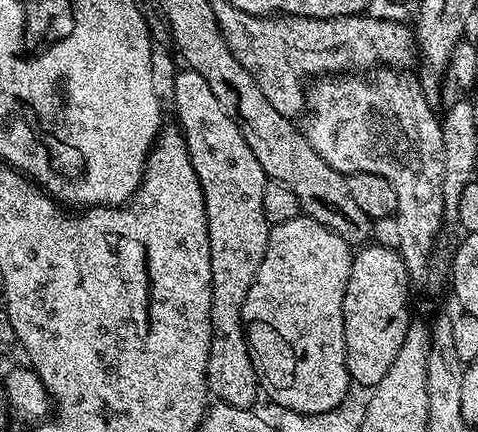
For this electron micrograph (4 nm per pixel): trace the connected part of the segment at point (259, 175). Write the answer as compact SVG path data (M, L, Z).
M183 67L181 71L174 76L174 112L178 115L179 122L177 121L177 123L180 125L182 137L186 140L188 154L192 158L192 166L196 170L196 178L200 178L206 217L208 218L208 242L212 258L212 310L210 311L210 349L206 362L206 387L209 395L215 401L231 404L237 408L250 408L253 405L253 400L260 396L260 385L254 363L250 357L250 348L246 344L246 333L242 327L242 307L244 306L244 298L248 298L248 290L256 278L256 270L260 270L260 262L264 262L264 250L268 250L268 238L272 227L264 218L264 186L268 183L268 177L266 171L260 166L260 162L256 162L256 154L252 154L248 142L244 142L244 134L240 134L240 126L236 122L232 122L232 118L228 118L228 114L224 114L224 106L220 106L220 102L216 102L216 94L212 94L212 90L208 90L208 82L204 82L204 78L200 78L200 74L196 74L191 68Z

